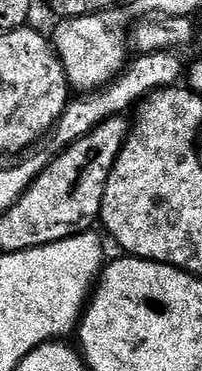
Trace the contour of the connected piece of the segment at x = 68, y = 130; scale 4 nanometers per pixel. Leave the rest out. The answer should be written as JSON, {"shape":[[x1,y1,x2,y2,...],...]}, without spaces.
{"shape":[[145,53,136,56,115,80,93,93,76,96,76,101,74,98,63,110,63,114,59,116,59,123,53,130,56,145,54,148,59,151,66,149,78,137,84,137,95,130,101,122,126,114,128,112,126,109,130,105,132,107,138,106,143,98,155,90,174,86,178,82,175,80,178,77,180,80,185,73,185,65,182,65,177,58,175,53]]}

